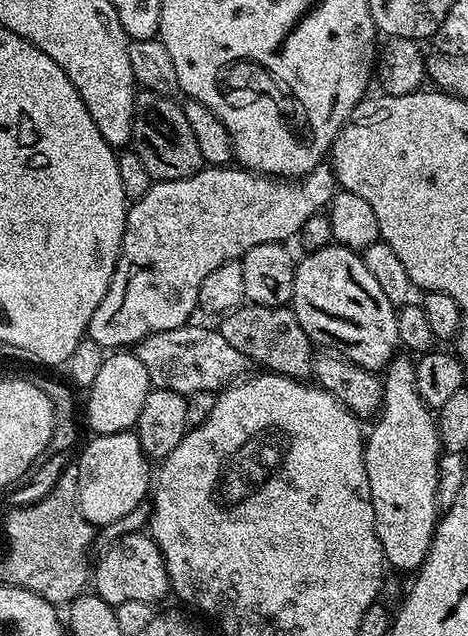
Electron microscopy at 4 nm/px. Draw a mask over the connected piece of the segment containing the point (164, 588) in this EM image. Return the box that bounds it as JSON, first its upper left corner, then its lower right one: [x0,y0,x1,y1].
[93,532,171,606]

